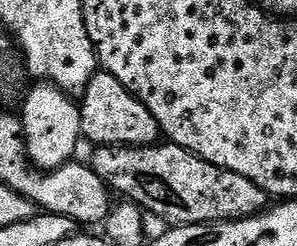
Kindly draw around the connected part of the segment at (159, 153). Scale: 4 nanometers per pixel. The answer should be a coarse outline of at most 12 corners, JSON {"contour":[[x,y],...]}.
{"contour":[[165,141],[94,146],[93,172],[169,225],[250,219],[255,181]]}

